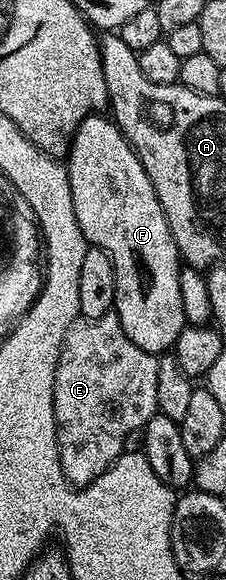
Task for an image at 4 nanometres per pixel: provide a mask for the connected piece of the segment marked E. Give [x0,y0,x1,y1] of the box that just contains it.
[53,312,158,487]

